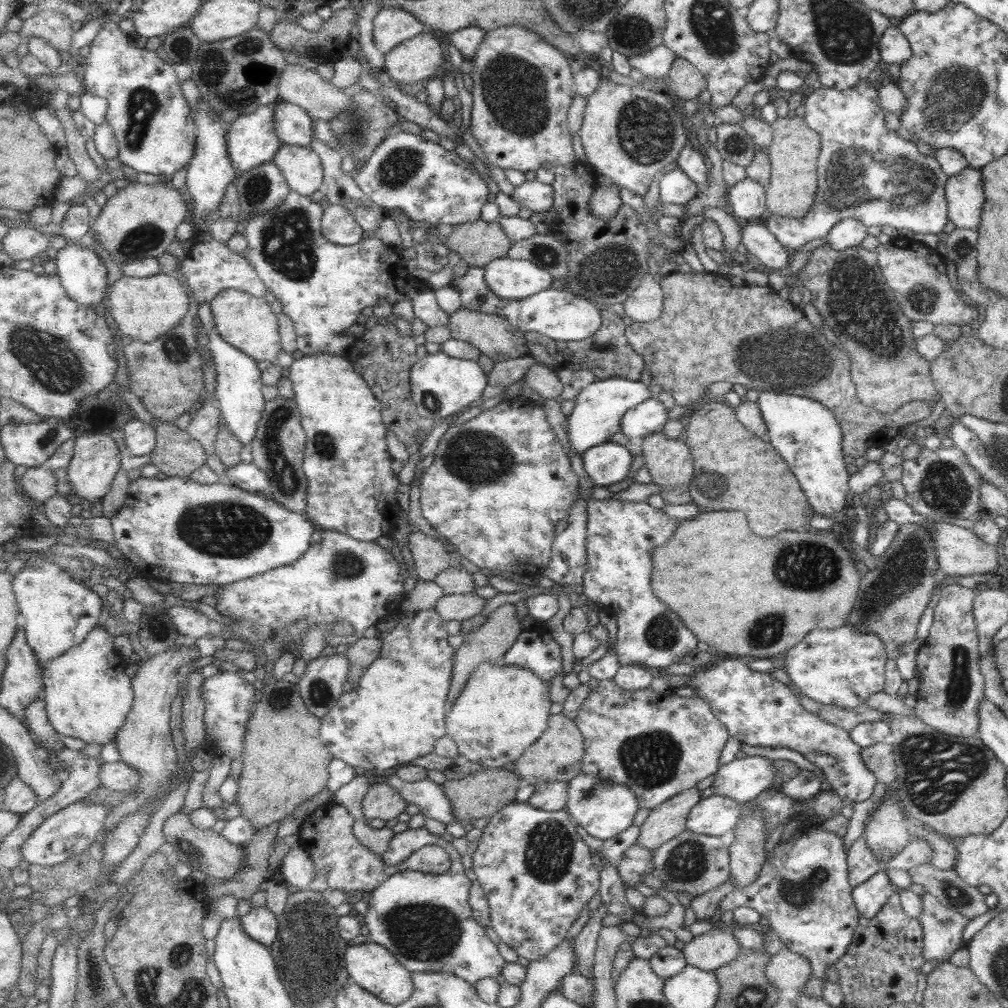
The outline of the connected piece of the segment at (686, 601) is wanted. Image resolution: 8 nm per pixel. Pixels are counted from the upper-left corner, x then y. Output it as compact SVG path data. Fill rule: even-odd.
M702 510L702 512L697 513L697 516L679 522L677 530L681 530L681 532L677 532L677 536L671 542L665 547L654 551L653 561L657 562L657 572L653 572L653 588L661 596L661 600L665 600L674 611L677 610L677 614L685 620L685 624L689 624L689 628L693 628L691 632L695 634L695 638L699 642L705 642L709 647L709 651L713 653L723 656L735 656L746 660L767 659L779 654L779 652L785 652L814 628L832 629L845 624L845 618L847 618L851 606L855 604L861 576L853 566L853 561L851 561L853 554L841 546L835 529L821 532L821 534L781 532L781 534L777 534L773 538L761 538L761 536L755 536L747 528L747 520L745 520L745 516L741 512L707 512L707 510Z

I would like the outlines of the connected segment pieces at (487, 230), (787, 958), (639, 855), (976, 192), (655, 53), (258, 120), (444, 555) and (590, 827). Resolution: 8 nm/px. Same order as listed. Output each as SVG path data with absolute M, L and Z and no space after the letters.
M481 219L454 226L446 239L446 245L474 267L485 267L492 260L507 257L513 244L501 223Z
M783 948L770 959L763 968L765 979L780 991L787 988L801 989L811 977L811 967L807 958Z
M633 844L629 850L625 852L625 857L617 864L617 870L624 884L629 889L635 889L637 884L643 884L645 876L655 876L655 851L647 847Z
M967 166L949 176L944 186L947 218L953 226L976 230L984 206L984 190L977 169Z
M663 44L653 48L653 51L647 52L644 56L629 57L629 65L645 73L646 78L656 78L666 81L672 70L677 54Z
M279 100L259 107L255 112L243 114L228 125L229 157L231 157L239 172L249 171L263 163L272 162L282 147L283 142L275 124L277 106L279 106Z
M421 531L410 532L409 548L414 559L417 580L433 580L447 568L454 565L451 554L445 546Z
M585 773L577 775L569 783L567 811L570 812L576 824L580 825L589 835L603 841L609 840L633 826L640 804L632 788Z

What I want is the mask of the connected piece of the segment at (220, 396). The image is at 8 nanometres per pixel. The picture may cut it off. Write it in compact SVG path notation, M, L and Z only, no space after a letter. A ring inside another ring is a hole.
M210 304L198 306L198 316L201 317L207 334L209 334L209 345L213 362L215 362L215 372L217 372L217 387L214 396L219 401L220 412L227 424L227 427L234 433L239 443L252 445L257 433L257 424L260 423L266 408L267 400L263 398L262 370L257 368L257 361L248 353L237 348L236 345L229 344L223 339L221 331L217 329L215 315Z

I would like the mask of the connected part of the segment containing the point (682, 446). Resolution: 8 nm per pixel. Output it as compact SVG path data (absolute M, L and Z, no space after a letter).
M664 433L646 436L642 444L645 467L651 472L653 481L661 487L660 496L667 504L687 504L692 502L689 482L695 466L692 465L692 453L683 440L672 440Z

